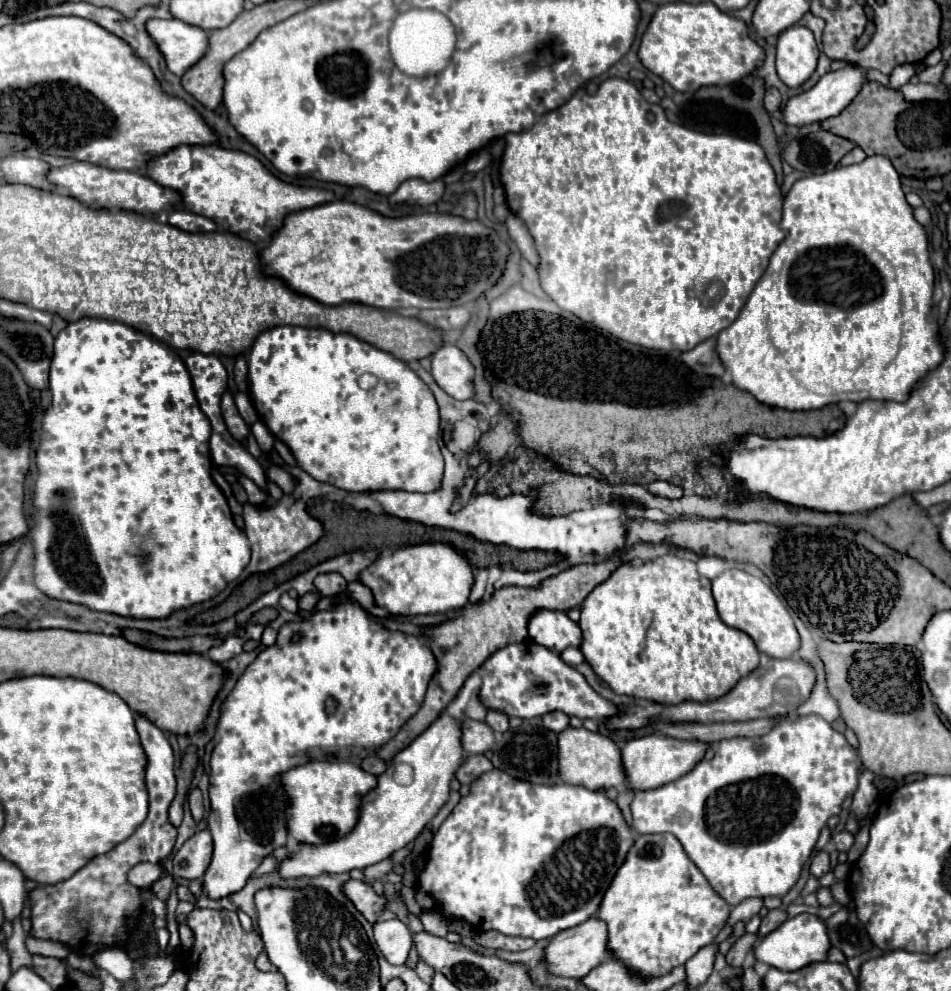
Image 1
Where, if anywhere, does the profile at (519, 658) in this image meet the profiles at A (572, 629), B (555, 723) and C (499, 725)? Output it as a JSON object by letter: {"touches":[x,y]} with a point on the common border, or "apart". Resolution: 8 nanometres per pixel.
{"A":{"touches":[543,646]},"B":{"touches":[557,710]},"C":{"touches":[499,711]}}

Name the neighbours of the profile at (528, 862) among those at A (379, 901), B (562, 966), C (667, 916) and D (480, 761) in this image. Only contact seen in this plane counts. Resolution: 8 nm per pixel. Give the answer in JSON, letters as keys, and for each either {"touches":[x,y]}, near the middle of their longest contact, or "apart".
{"A":"apart","B":{"touches":[572,926]},"C":{"touches":[615,875]},"D":{"touches":[481,775]}}

